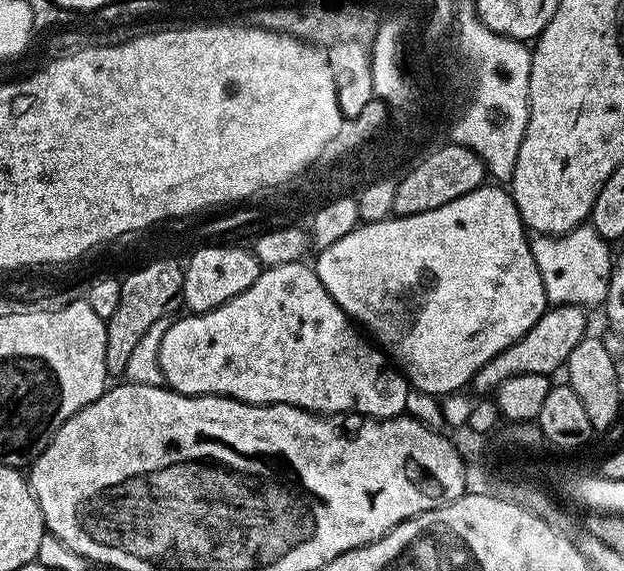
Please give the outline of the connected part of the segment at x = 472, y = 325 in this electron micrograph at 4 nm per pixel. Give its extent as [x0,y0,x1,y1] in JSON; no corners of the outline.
[315,185,547,397]

